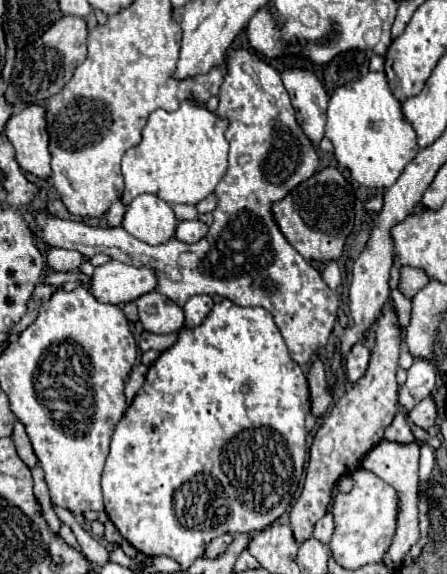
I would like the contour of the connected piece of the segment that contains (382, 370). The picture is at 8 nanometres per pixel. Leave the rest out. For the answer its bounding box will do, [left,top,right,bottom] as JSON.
[290,308,402,544]

